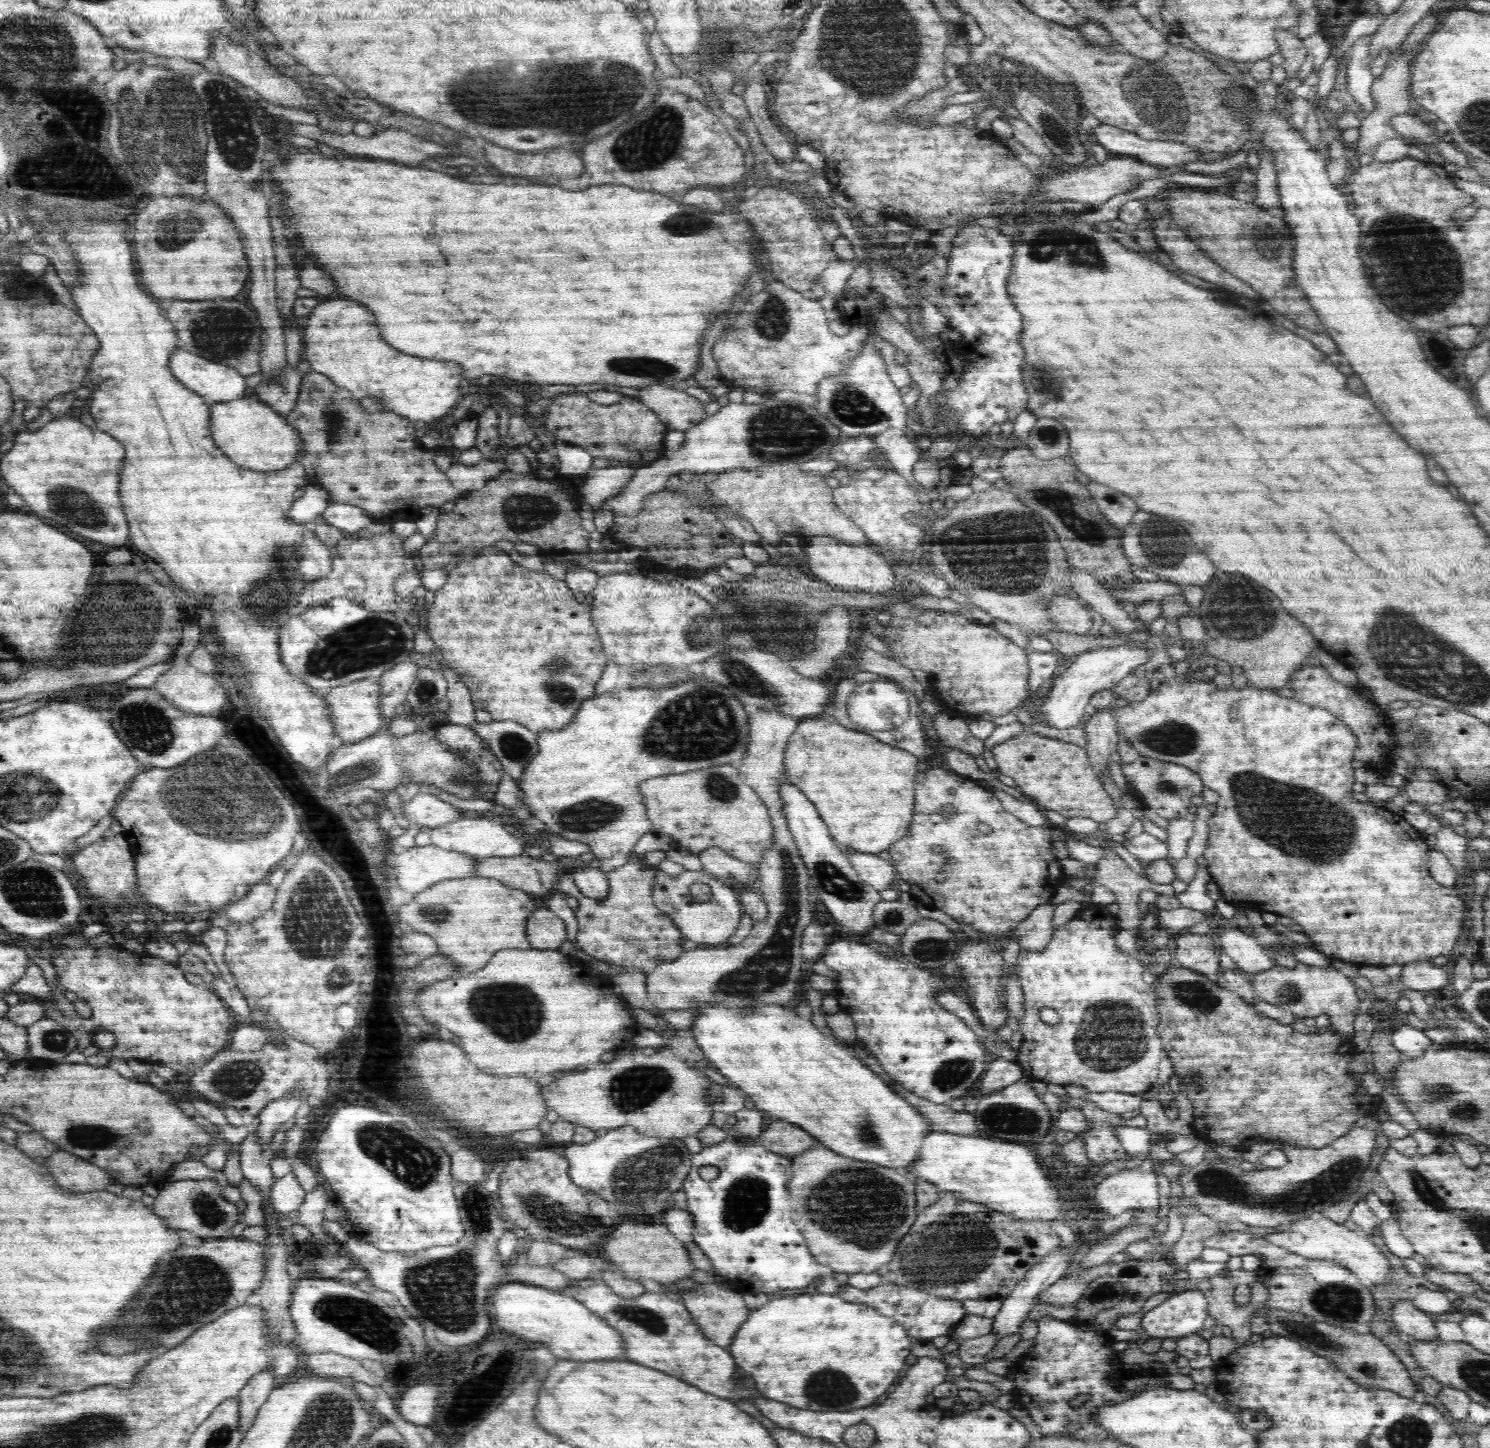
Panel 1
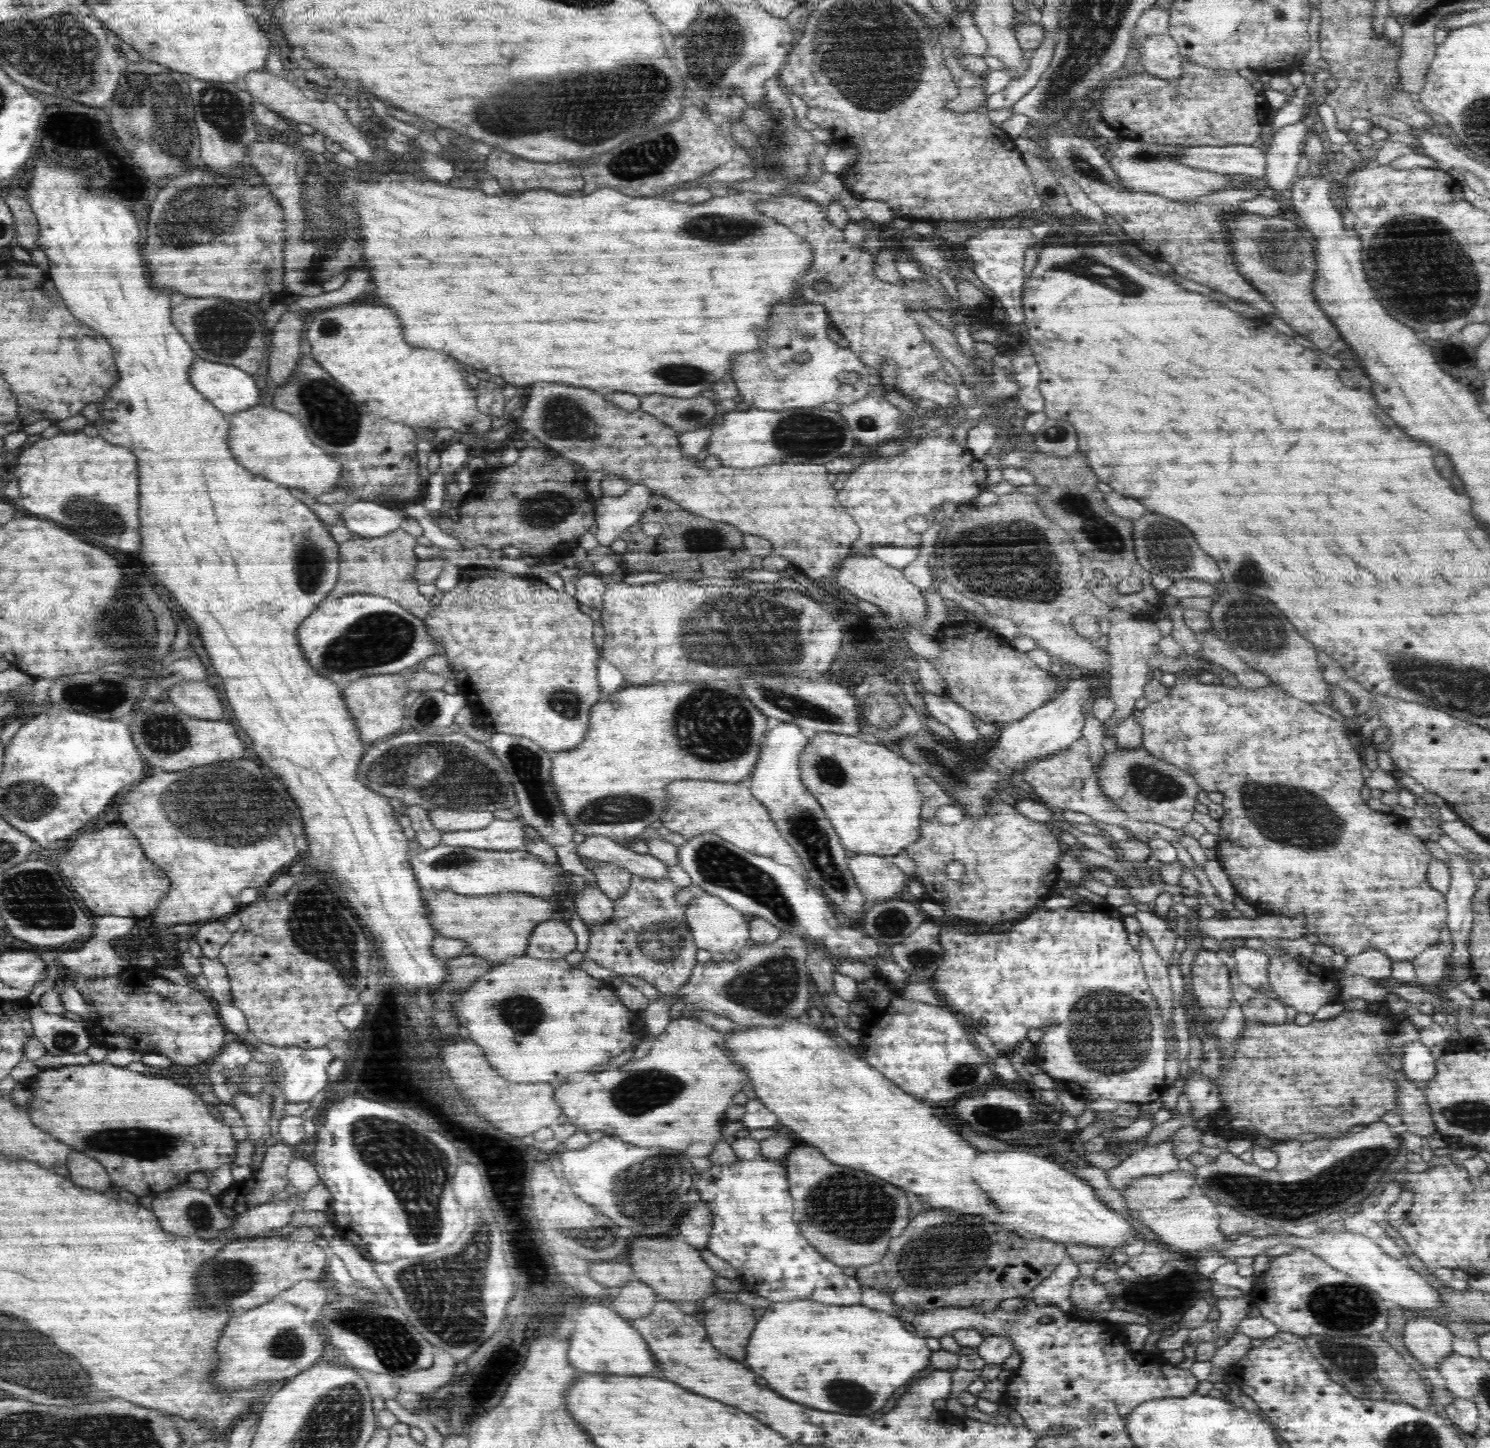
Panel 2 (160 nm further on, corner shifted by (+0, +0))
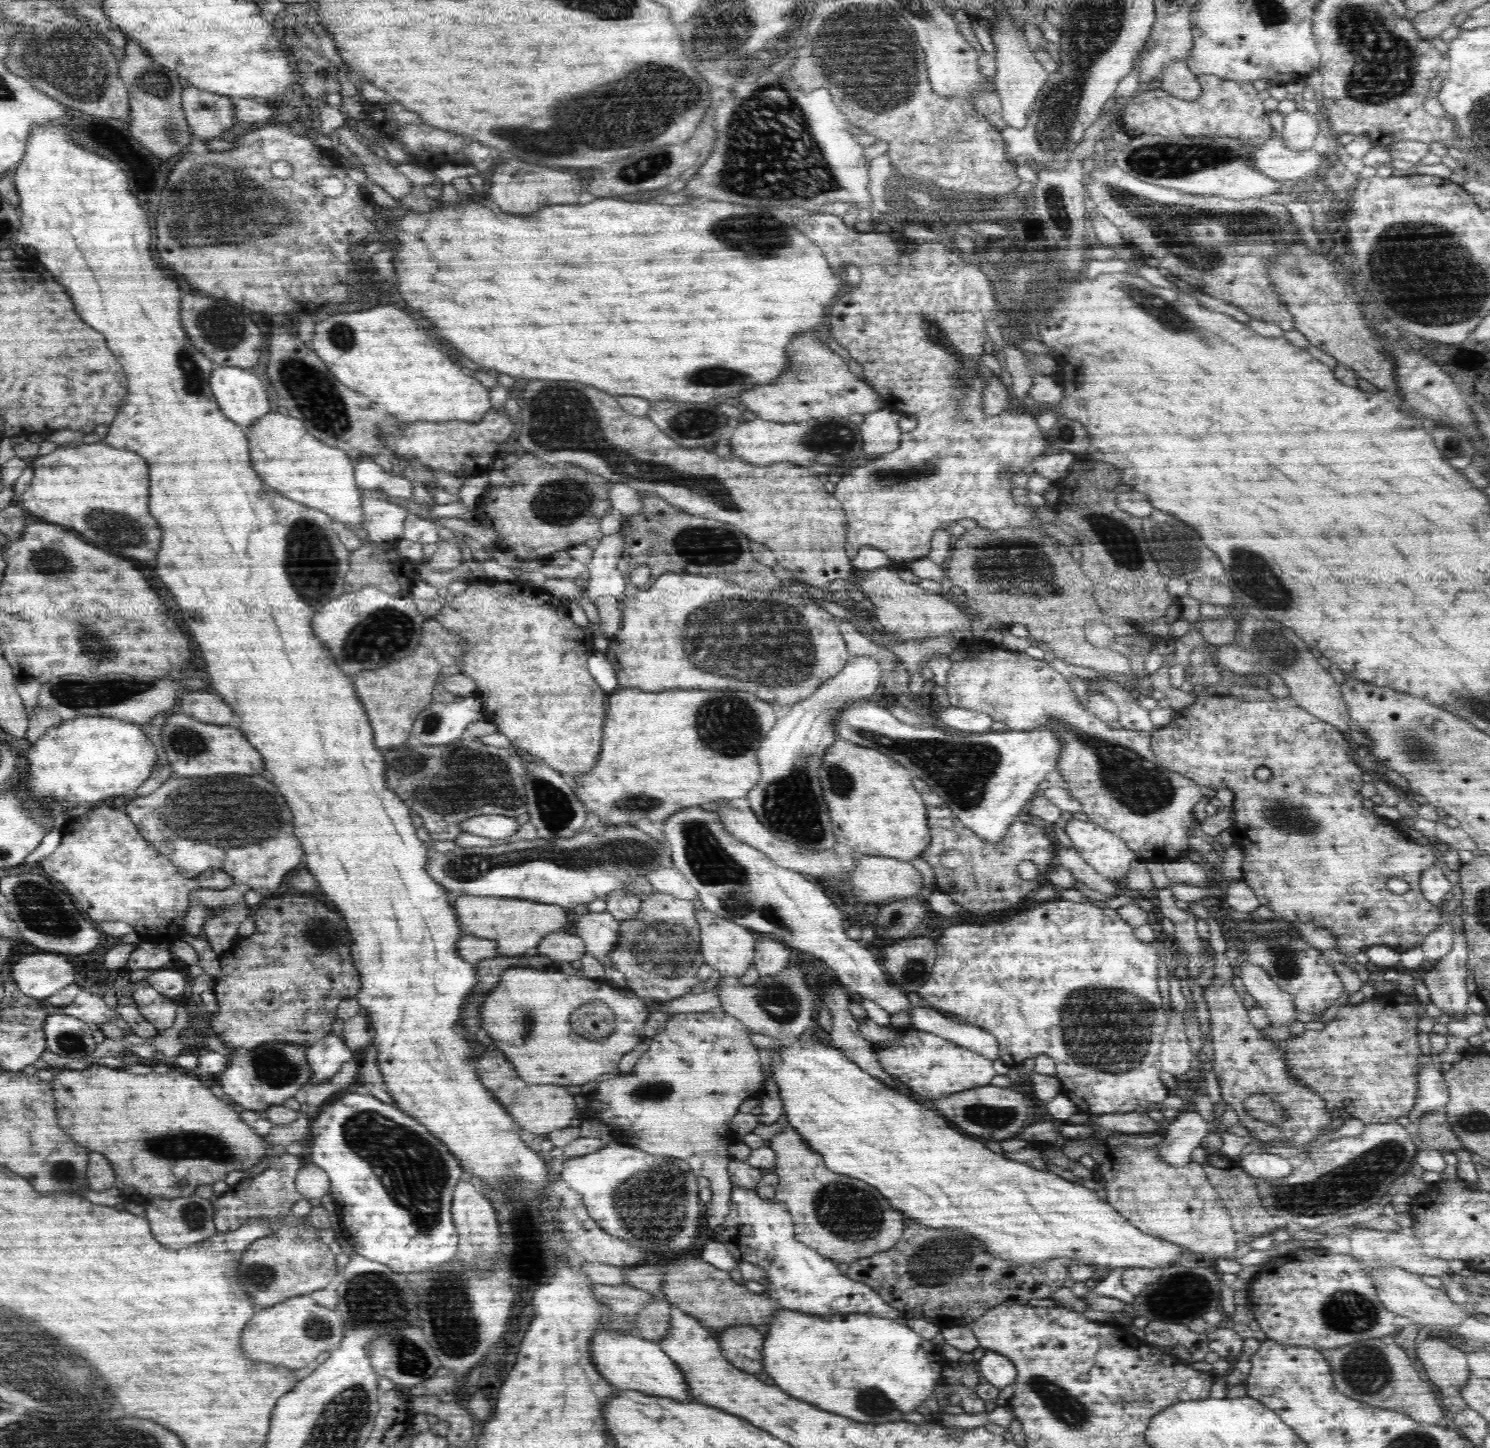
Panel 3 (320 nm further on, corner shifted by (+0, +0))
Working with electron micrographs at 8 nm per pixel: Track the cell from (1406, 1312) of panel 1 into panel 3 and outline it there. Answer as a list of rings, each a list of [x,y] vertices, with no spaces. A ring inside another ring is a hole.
[[[1432,1334],[1420,1342],[1416,1346],[1416,1354],[1441,1395],[1446,1395],[1448,1388],[1452,1390],[1451,1396],[1458,1395],[1472,1373],[1466,1349],[1451,1342],[1442,1334]]]

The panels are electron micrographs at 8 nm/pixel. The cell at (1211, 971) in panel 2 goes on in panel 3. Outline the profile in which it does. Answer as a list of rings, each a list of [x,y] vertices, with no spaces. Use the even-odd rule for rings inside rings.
[[[1213,976],[1213,982],[1204,991],[1204,999],[1210,1013],[1210,1034],[1213,1043],[1213,1068],[1221,1097],[1237,1112],[1239,1123],[1247,1128],[1249,1136],[1268,1144],[1274,1140],[1285,1140],[1287,1146],[1306,1146],[1312,1140],[1320,1138],[1324,1126],[1333,1123],[1328,1109],[1324,1110],[1324,1102],[1308,1090],[1308,1086],[1300,1086],[1300,1082],[1292,1082],[1292,1073],[1288,1074],[1288,1066],[1284,1066],[1284,1054],[1276,1050],[1276,1043],[1268,1039],[1260,1029],[1252,1025],[1248,1009],[1243,1005],[1233,984],[1225,983],[1222,978]],[[1252,1094],[1272,1094],[1272,1098],[1280,1098],[1284,1106],[1288,1106],[1288,1122],[1282,1125],[1268,1126],[1268,1123],[1257,1121],[1248,1115],[1242,1105],[1244,1098]]]

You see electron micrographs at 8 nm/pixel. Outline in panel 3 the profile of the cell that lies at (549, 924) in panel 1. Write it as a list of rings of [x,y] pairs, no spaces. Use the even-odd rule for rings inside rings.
[[[563,929],[544,936],[534,953],[548,956],[554,962],[571,963],[580,960],[587,950],[582,938]]]

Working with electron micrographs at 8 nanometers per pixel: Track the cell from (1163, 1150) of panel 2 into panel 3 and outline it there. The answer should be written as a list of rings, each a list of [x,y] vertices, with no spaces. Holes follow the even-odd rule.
[[[1187,1108],[1170,1120],[1164,1140],[1157,1145],[1158,1155],[1171,1165],[1183,1165],[1190,1161],[1190,1154],[1202,1139],[1210,1133],[1209,1123],[1194,1109]]]

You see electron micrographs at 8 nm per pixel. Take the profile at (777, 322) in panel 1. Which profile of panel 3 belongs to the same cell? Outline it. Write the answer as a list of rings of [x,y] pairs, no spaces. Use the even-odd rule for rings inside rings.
[[[802,336],[796,338],[788,348],[788,356],[790,356],[790,366],[788,372],[784,376],[780,376],[774,384],[770,386],[758,386],[754,390],[748,390],[744,394],[740,394],[740,402],[756,412],[760,418],[768,418],[772,422],[804,422],[808,418],[835,418],[852,416],[852,414],[868,414],[883,407],[883,399],[870,385],[866,385],[864,381],[858,379],[854,373],[848,368],[848,364],[834,354],[826,345],[822,344],[818,338],[814,336]]]

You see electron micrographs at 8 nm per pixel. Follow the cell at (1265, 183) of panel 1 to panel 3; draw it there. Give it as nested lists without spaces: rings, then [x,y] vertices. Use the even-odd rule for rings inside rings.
[[[1295,109],[1284,115],[1283,133],[1284,146],[1292,151],[1310,150],[1314,140],[1320,134],[1317,117],[1304,109]]]

